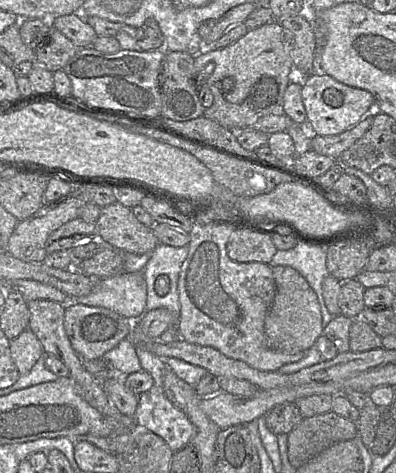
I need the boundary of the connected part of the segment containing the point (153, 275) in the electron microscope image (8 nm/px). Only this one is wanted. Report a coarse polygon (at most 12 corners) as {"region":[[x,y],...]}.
{"region":[[159,244],[142,273],[146,310],[180,314],[178,279],[189,247]]}

